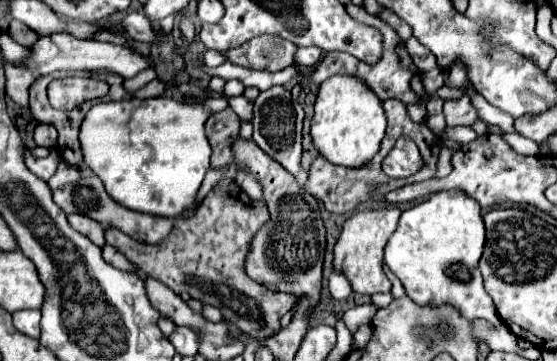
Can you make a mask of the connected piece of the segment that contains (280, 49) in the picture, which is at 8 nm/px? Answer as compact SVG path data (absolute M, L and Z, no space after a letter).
M274 35L254 37L248 43L226 51L226 57L234 65L250 67L250 69L266 69L280 71L294 65L294 55L298 47L292 41Z

